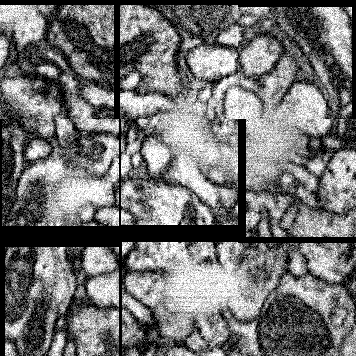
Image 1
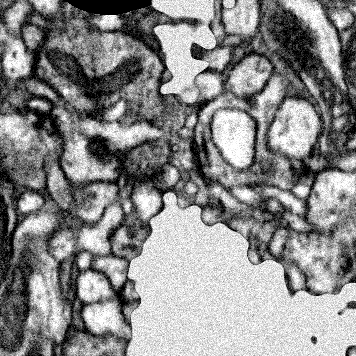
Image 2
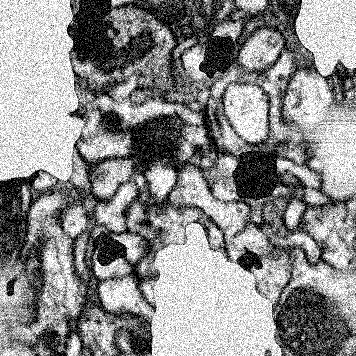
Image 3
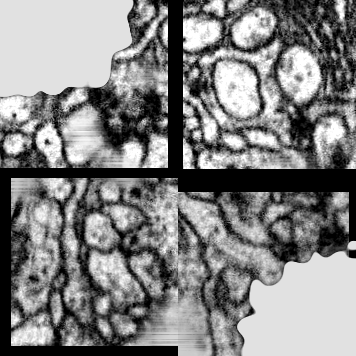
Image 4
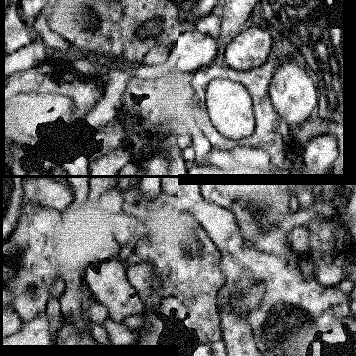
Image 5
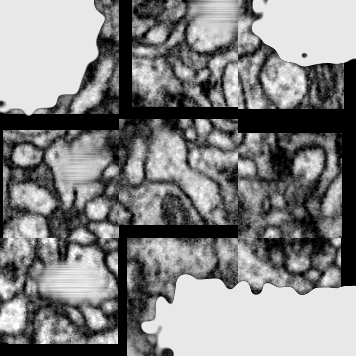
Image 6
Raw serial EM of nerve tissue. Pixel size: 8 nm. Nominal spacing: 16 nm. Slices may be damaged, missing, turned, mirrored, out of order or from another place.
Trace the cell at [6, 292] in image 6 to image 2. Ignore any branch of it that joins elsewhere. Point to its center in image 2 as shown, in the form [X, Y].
[29, 315]

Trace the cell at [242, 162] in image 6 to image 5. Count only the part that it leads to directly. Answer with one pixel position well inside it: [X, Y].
[248, 157]

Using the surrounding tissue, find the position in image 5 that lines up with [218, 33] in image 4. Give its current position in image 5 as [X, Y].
[213, 52]

